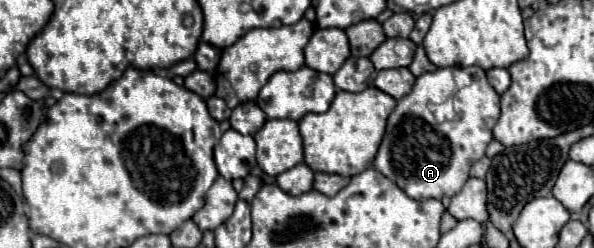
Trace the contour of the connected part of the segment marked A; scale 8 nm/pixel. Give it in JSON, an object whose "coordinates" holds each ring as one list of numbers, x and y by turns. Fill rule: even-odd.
{"coordinates":[[455,66,426,72,416,78,412,92,400,98,388,116,386,134,374,158,374,168,388,180,394,180,394,184,414,200,452,198,470,178,470,166,484,156,498,116,500,96,488,84,482,68],[446,100,452,100,456,118,438,122,430,106,438,106]]}

